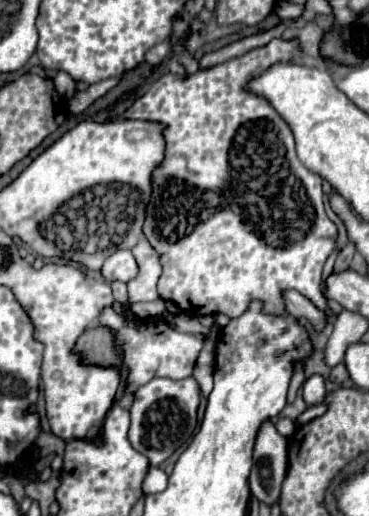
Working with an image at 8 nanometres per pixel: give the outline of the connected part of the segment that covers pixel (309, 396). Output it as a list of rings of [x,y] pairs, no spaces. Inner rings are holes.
[[[320,374],[308,378],[308,380],[304,382],[304,388],[306,388],[306,392],[304,392],[304,402],[306,402],[308,406],[314,406],[314,404],[322,404],[322,402],[324,402],[328,390],[326,390],[326,380],[324,380]]]

